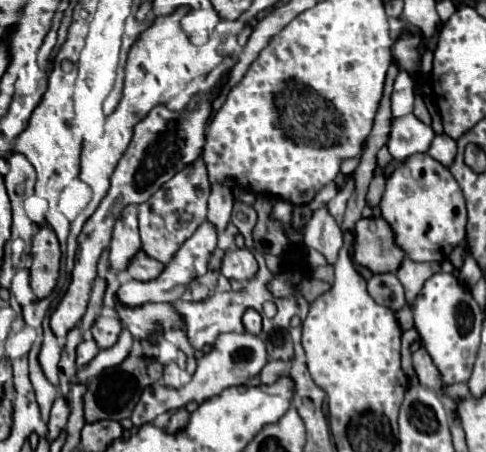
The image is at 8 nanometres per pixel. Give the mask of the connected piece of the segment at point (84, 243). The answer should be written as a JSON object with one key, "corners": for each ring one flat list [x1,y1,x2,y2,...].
{"corners":[[212,92,206,100,202,100,192,114,176,114,176,112,170,112,166,106,156,106,154,110,150,110,150,114,144,120,140,120,136,124,134,138,110,178,110,190,108,190,106,198,100,202,96,212,86,220,86,224,78,236,78,252,76,252,76,266,72,270,72,282,70,282,68,292,64,294,62,302,50,316,50,328,56,338,66,338,66,334,78,326,82,314,86,312,88,294,90,294,92,282,96,278,98,258,100,258,102,250,110,244,112,228,114,228,114,222,120,216,122,208,128,204,146,202,178,170,192,164,200,156,204,138,206,138,206,126,208,126,206,120,212,110,210,98,216,94,218,92]]}

